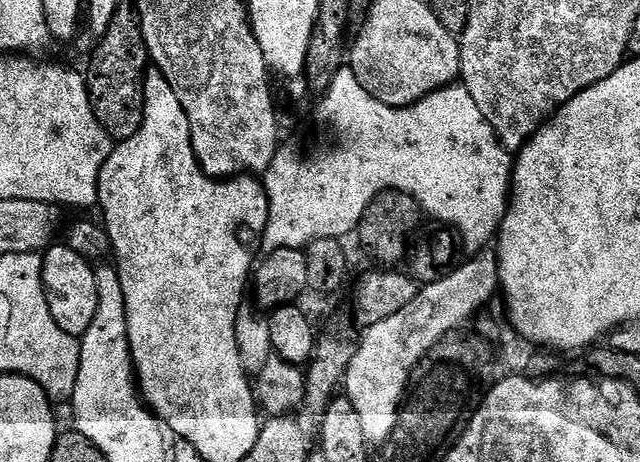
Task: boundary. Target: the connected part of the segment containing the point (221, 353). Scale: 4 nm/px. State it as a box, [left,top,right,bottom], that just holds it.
[98,69,269,415]

